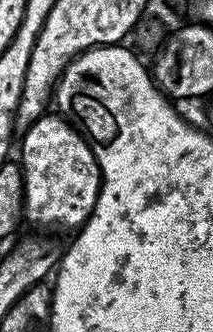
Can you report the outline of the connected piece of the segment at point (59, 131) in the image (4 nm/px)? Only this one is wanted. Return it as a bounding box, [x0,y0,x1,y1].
[20,112,102,231]

